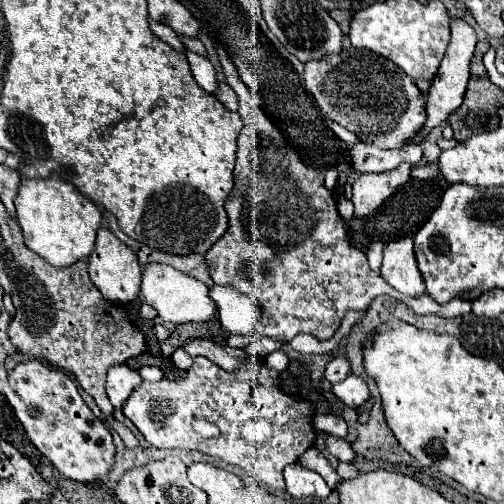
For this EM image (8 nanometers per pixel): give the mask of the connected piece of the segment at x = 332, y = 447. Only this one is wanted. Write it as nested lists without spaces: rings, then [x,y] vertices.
[[[327,434],[327,450],[329,450],[333,456],[337,456],[339,462],[349,462],[349,464],[351,464],[351,462],[355,460],[355,452],[351,450],[349,442],[345,442],[345,440],[337,438],[337,436]]]

